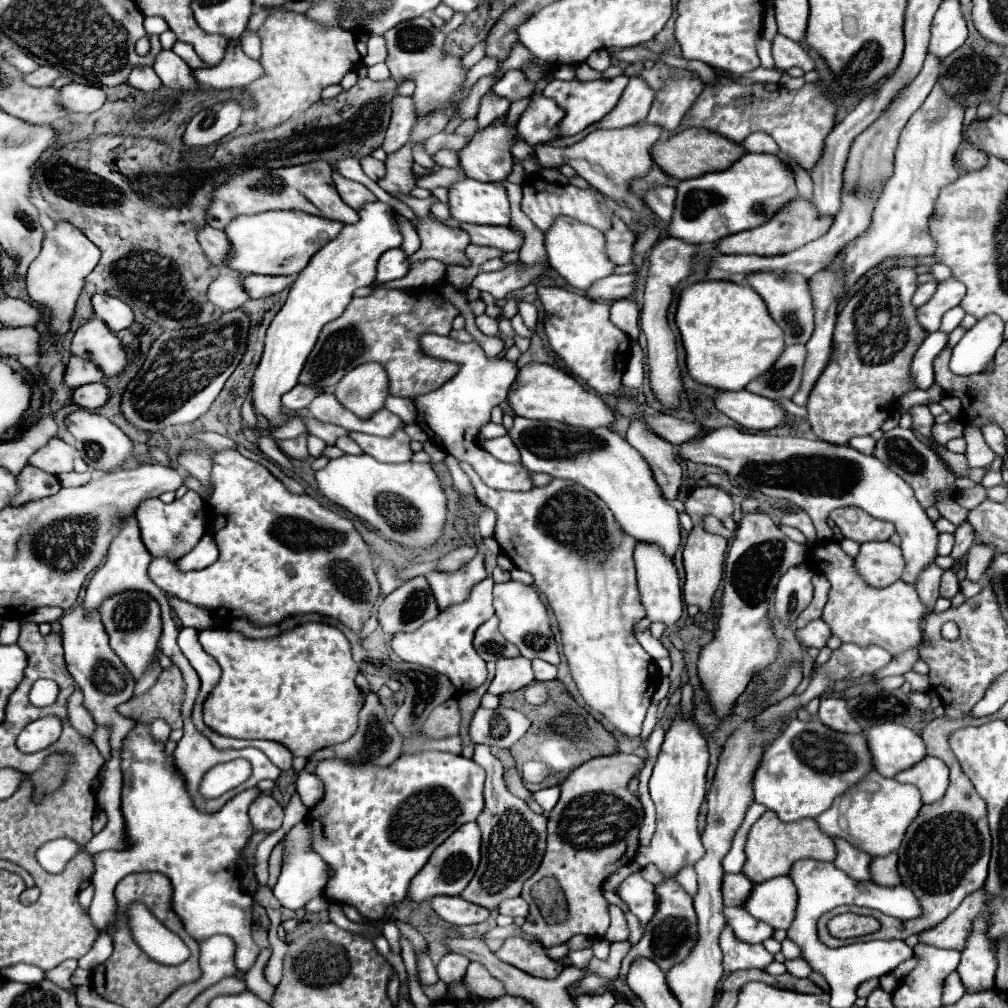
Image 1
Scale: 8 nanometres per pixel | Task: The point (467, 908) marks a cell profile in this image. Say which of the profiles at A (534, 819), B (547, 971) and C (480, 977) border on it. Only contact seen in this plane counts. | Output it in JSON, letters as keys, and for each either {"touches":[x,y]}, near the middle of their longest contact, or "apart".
{"A":{"touches":[476,903]},"B":"apart","C":"apart"}

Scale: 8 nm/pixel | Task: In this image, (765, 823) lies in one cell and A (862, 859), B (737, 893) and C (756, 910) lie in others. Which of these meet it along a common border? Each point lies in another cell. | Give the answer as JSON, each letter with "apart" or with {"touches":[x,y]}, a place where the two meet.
{"A":{"touches":[835,848]},"B":{"touches":[748,878]},"C":{"touches":[771,878]}}

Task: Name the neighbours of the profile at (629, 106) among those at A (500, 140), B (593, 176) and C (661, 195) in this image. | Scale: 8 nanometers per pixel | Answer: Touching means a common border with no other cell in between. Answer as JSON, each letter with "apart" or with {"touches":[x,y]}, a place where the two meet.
{"A":"apart","B":{"touches":[621,127]},"C":"apart"}

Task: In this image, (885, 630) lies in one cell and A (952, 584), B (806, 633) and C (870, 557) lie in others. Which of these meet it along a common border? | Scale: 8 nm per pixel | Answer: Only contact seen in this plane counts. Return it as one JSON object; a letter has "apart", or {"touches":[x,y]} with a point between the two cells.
{"A":"apart","B":{"touches":[827,625]},"C":{"touches":[866,582]}}

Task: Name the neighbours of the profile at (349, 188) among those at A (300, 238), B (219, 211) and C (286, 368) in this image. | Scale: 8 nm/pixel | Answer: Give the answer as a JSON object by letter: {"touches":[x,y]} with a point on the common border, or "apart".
{"A":"apart","B":{"touches":[342,198]},"C":{"touches":[367,203]}}

